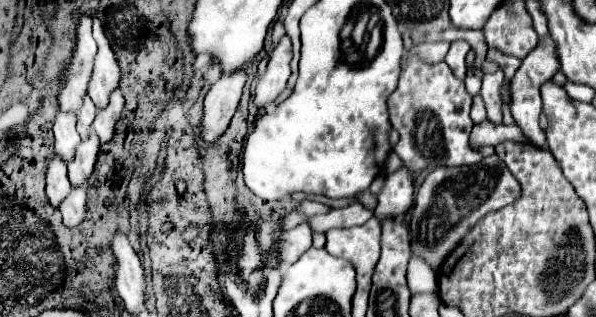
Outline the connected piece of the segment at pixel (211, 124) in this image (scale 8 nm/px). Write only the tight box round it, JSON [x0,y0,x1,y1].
[199,71,247,145]

